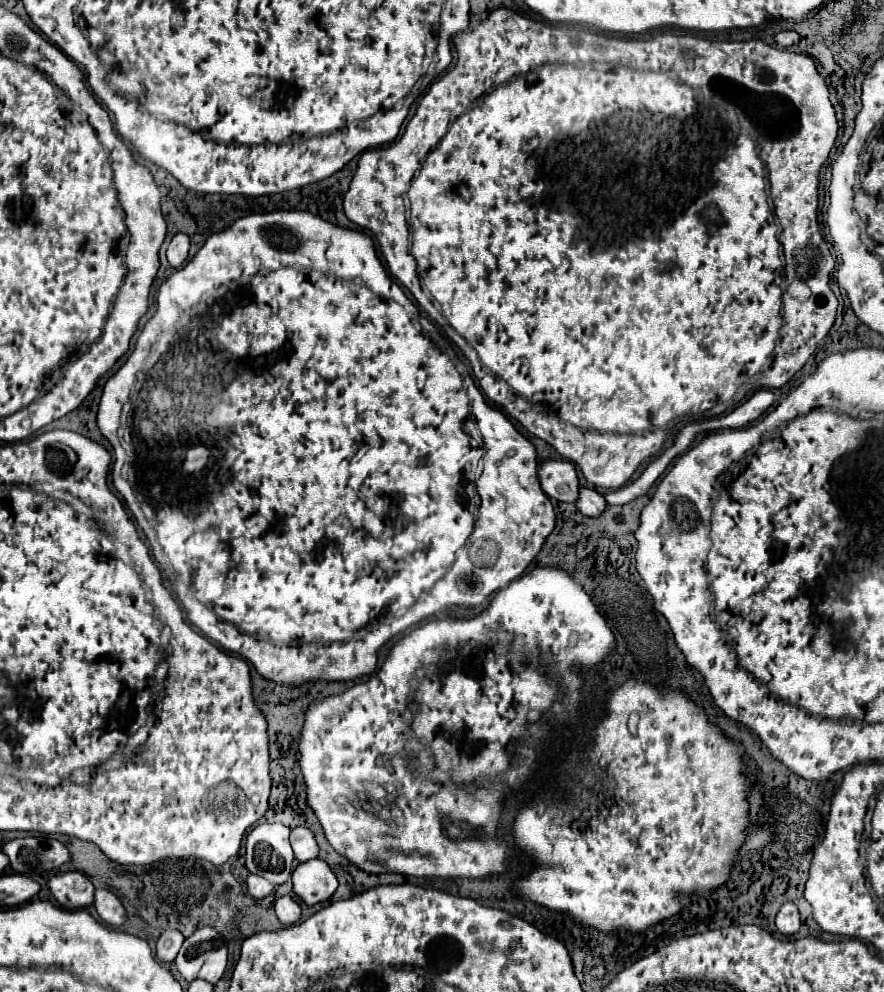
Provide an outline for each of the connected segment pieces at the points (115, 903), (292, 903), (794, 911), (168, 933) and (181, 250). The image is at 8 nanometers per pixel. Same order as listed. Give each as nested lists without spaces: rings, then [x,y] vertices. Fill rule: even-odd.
[[[96,890],[94,892],[94,908],[98,916],[110,926],[122,926],[126,922],[126,912],[120,900],[110,890]]]
[[[282,896],[276,900],[276,916],[284,926],[292,926],[300,920],[300,906],[294,898]]]
[[[784,902],[780,912],[776,914],[776,928],[782,934],[796,934],[800,930],[800,914],[796,904],[792,902]]]
[[[164,930],[156,942],[156,958],[160,962],[174,962],[180,952],[184,936],[178,930]]]
[[[176,234],[172,238],[172,242],[170,242],[170,246],[168,246],[168,252],[166,252],[170,266],[174,266],[174,268],[182,266],[186,262],[186,258],[188,258],[188,250],[190,250],[188,236],[186,234]]]

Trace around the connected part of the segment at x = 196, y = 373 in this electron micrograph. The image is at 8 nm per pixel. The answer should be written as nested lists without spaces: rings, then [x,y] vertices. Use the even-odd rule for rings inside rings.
[[[276,210],[276,212],[266,212],[266,214],[250,214],[250,216],[244,216],[244,218],[236,220],[224,232],[212,234],[206,240],[206,244],[198,250],[198,254],[192,258],[192,262],[188,262],[176,274],[172,274],[166,282],[162,282],[162,286],[158,290],[158,310],[156,310],[156,314],[142,328],[142,334],[138,336],[136,346],[134,346],[132,354],[128,356],[128,360],[124,362],[124,366],[104,384],[102,400],[100,400],[100,408],[98,408],[98,426],[100,426],[102,434],[108,440],[118,440],[119,445],[116,444],[116,450],[112,448],[113,463],[114,458],[116,458],[116,462],[122,462],[122,476],[126,476],[126,480],[130,480],[128,490],[126,490],[126,492],[130,492],[130,496],[126,496],[125,501],[128,502],[129,509],[132,510],[136,523],[143,530],[144,534],[146,534],[155,561],[157,561],[163,573],[167,574],[173,590],[178,594],[178,598],[184,604],[184,608],[188,608],[190,622],[196,628],[200,628],[208,638],[212,638],[216,644],[220,644],[224,650],[228,650],[228,652],[232,652],[232,654],[248,660],[258,670],[258,674],[262,674],[264,678],[268,678],[272,682],[280,682],[280,684],[298,686],[298,684],[308,682],[308,680],[352,680],[352,678],[358,678],[362,674],[374,672],[374,668],[376,668],[376,650],[384,642],[388,642],[390,638],[394,638],[394,634],[398,634],[398,632],[402,632],[402,630],[406,630],[410,626],[416,626],[420,620],[426,620],[428,616],[444,616],[446,610],[452,610],[452,608],[458,612],[460,608],[480,606],[490,594],[506,588],[512,580],[516,580],[516,578],[520,578],[524,574],[524,570],[528,568],[528,564],[540,552],[546,536],[554,530],[554,508],[552,508],[550,498],[542,492],[540,482],[538,482],[538,476],[536,476],[536,472],[538,472],[538,460],[536,460],[534,446],[512,426],[512,422],[504,414],[500,414],[500,410],[488,408],[488,402],[486,402],[484,394],[476,388],[474,380],[468,374],[465,363],[451,349],[447,339],[439,332],[424,328],[424,324],[420,320],[418,308],[408,298],[404,298],[404,292],[400,290],[400,286],[394,284],[392,278],[386,274],[380,258],[376,256],[376,248],[374,248],[372,238],[368,234],[364,234],[364,232],[340,228],[336,224],[330,224],[330,222],[322,220],[320,216],[314,216],[314,214],[302,212],[302,210],[292,210],[292,212],[288,212],[288,210]],[[164,414],[166,414],[166,420],[162,424],[156,424],[156,418],[160,420],[160,418],[164,418]],[[122,422],[124,422],[124,430],[118,436],[118,428],[122,426]],[[180,440],[182,440],[184,454],[188,454],[192,448],[196,448],[196,444],[200,444],[200,448],[204,448],[204,452],[208,454],[206,460],[204,460],[204,466],[200,470],[190,472],[190,474],[182,474],[182,462],[184,462],[182,458],[184,456],[182,456],[182,450],[180,450]],[[482,456],[484,456],[484,472],[482,472],[480,482],[476,486],[478,498],[480,498],[480,508],[478,508],[477,514],[478,520],[476,520],[477,517],[474,516],[476,502],[472,502],[470,496],[466,496],[464,486],[474,478],[478,460]],[[436,580],[438,580],[438,584],[434,584],[434,588],[430,588],[428,584],[430,582],[436,582]]]

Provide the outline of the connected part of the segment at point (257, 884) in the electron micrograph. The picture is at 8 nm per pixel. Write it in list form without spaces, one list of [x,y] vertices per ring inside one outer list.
[[[250,874],[248,880],[246,880],[246,884],[248,884],[248,892],[254,898],[266,898],[274,890],[274,884],[270,884],[266,878],[256,876],[256,874]]]

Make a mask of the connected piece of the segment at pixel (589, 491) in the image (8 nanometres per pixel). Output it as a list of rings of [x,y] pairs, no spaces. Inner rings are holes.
[[[580,488],[580,496],[578,496],[578,502],[576,502],[576,508],[584,514],[584,516],[600,516],[606,508],[606,500],[604,496],[594,490],[594,488]]]

